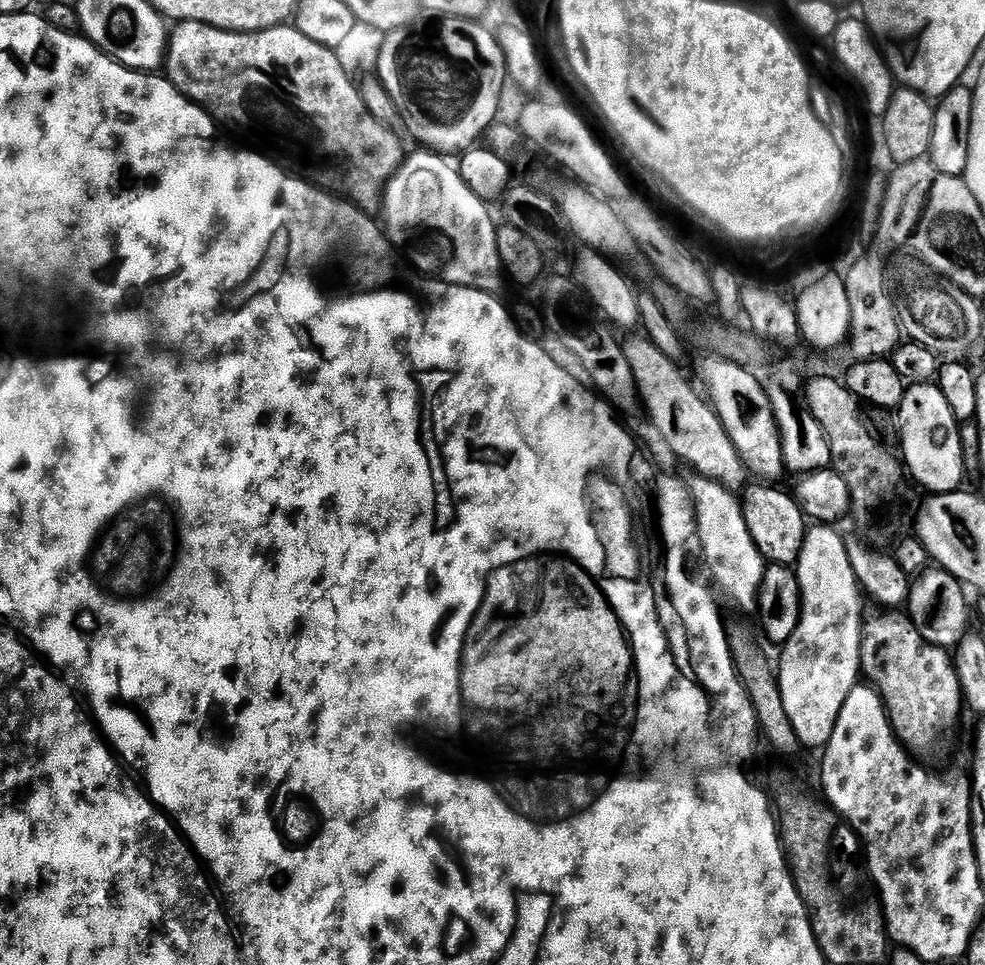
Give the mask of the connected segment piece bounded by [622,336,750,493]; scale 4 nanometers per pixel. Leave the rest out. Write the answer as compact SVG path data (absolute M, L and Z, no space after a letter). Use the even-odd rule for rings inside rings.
M647 337L630 338L623 341L624 352L628 364L633 372L633 378L636 382L637 395L642 398L648 414L666 442L667 446L688 465L692 466L695 473L702 475L709 480L718 481L726 486L734 493L739 493L747 487L750 480L750 473L745 464L741 460L741 456L737 452L737 448L730 441L730 436L726 434L725 427L722 426L721 420L718 418L715 409L711 403L700 398L695 388L690 384L689 380L682 374L678 368L678 362L664 354L660 348L655 346Z

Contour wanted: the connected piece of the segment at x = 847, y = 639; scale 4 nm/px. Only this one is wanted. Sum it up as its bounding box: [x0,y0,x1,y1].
[778,522,866,750]

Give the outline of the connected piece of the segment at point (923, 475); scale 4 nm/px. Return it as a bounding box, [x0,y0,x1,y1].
[898,383,966,494]

